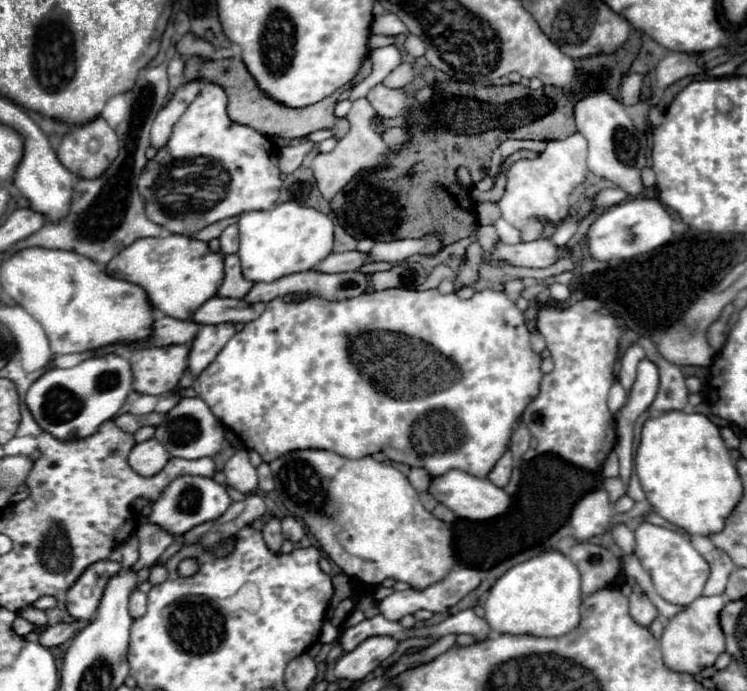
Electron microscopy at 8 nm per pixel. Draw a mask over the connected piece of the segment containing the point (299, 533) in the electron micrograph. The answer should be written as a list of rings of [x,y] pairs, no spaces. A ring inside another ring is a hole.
[[[283,517],[281,525],[283,525],[283,537],[289,539],[289,541],[293,541],[293,543],[297,543],[305,535],[303,525],[295,517]]]

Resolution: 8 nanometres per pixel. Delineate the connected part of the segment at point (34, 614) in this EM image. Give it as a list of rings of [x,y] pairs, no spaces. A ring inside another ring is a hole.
[[[27,607],[27,609],[21,609],[21,613],[19,613],[23,619],[27,619],[29,623],[33,623],[35,627],[45,627],[47,625],[47,615],[45,615],[45,611],[41,611],[41,609],[33,609],[33,607]]]

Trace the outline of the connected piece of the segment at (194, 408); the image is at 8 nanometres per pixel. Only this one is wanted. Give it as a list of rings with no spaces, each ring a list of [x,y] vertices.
[[[183,399],[177,407],[173,407],[167,413],[165,423],[161,423],[155,429],[155,439],[165,445],[171,457],[181,457],[181,459],[201,459],[201,457],[213,457],[215,453],[221,451],[223,441],[225,441],[225,427],[215,419],[215,415],[209,411],[209,407],[199,399]]]

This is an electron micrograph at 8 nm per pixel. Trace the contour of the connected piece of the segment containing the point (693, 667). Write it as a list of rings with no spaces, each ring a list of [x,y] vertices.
[[[723,595],[699,597],[691,605],[687,605],[679,615],[667,621],[661,637],[661,649],[663,661],[671,671],[697,675],[705,667],[711,667],[715,659],[725,651],[725,635],[719,627],[719,611],[723,609],[723,605],[725,605]]]

